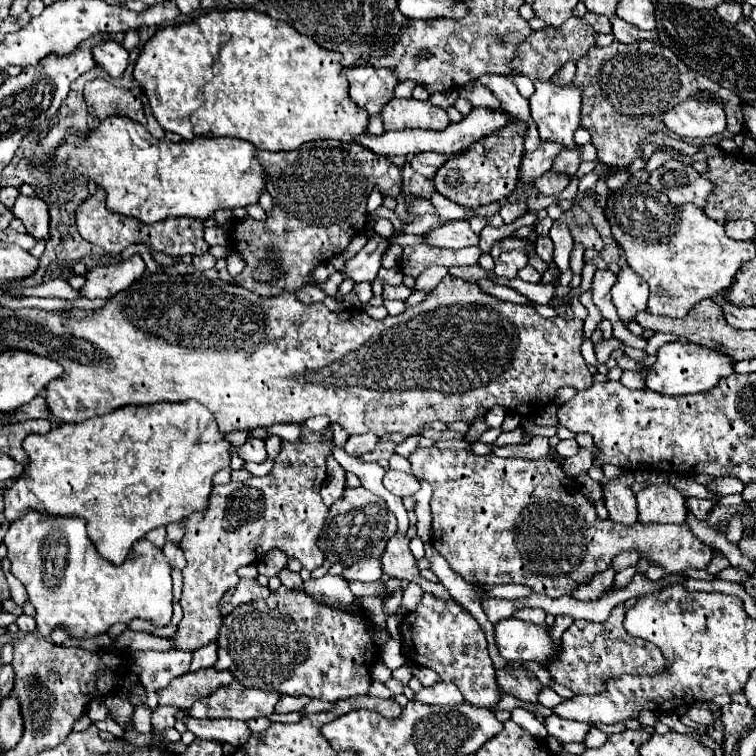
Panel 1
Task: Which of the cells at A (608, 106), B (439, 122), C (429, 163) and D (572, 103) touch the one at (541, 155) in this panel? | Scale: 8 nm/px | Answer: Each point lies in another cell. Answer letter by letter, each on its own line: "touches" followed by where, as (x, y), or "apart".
A: apart
B: apart
C: apart
D: touches (553, 141)

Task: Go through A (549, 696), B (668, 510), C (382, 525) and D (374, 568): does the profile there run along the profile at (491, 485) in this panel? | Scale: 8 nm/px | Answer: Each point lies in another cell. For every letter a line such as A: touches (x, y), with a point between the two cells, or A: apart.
A: apart
B: touches (660, 523)
C: apart
D: apart

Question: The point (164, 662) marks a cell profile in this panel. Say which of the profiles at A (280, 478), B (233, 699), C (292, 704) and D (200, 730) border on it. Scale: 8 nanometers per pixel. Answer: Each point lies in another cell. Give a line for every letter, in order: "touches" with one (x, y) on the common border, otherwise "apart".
A: touches (181, 650)
B: apart
C: apart
D: apart

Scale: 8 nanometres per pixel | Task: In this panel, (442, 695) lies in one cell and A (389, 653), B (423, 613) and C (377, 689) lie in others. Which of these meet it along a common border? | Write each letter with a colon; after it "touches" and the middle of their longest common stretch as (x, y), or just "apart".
A: apart
B: touches (457, 687)
C: apart

